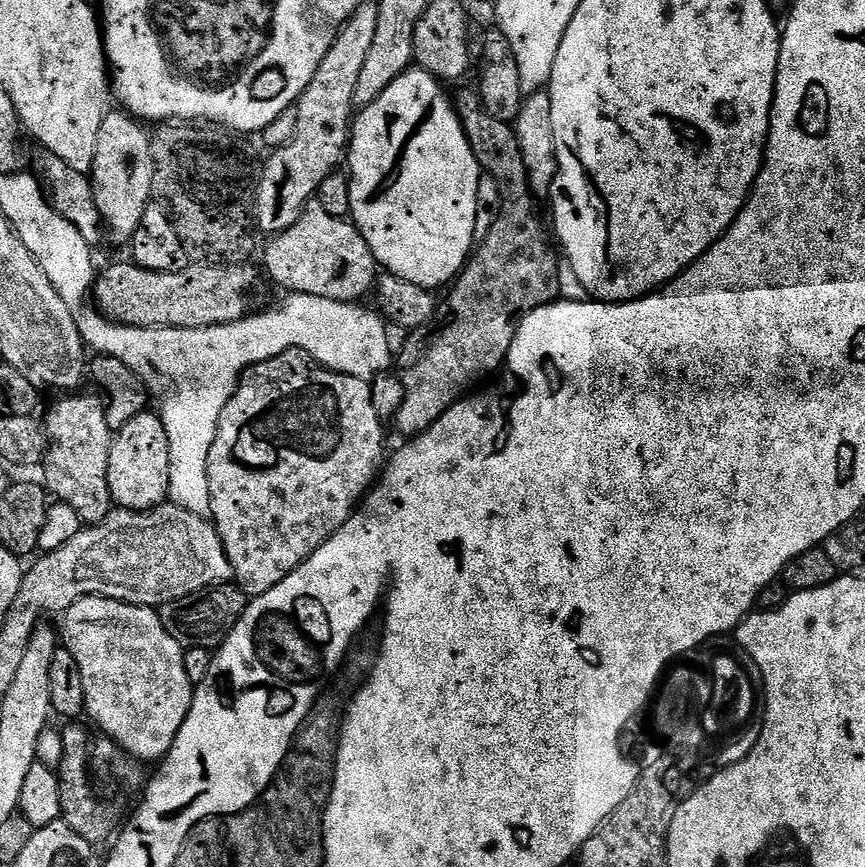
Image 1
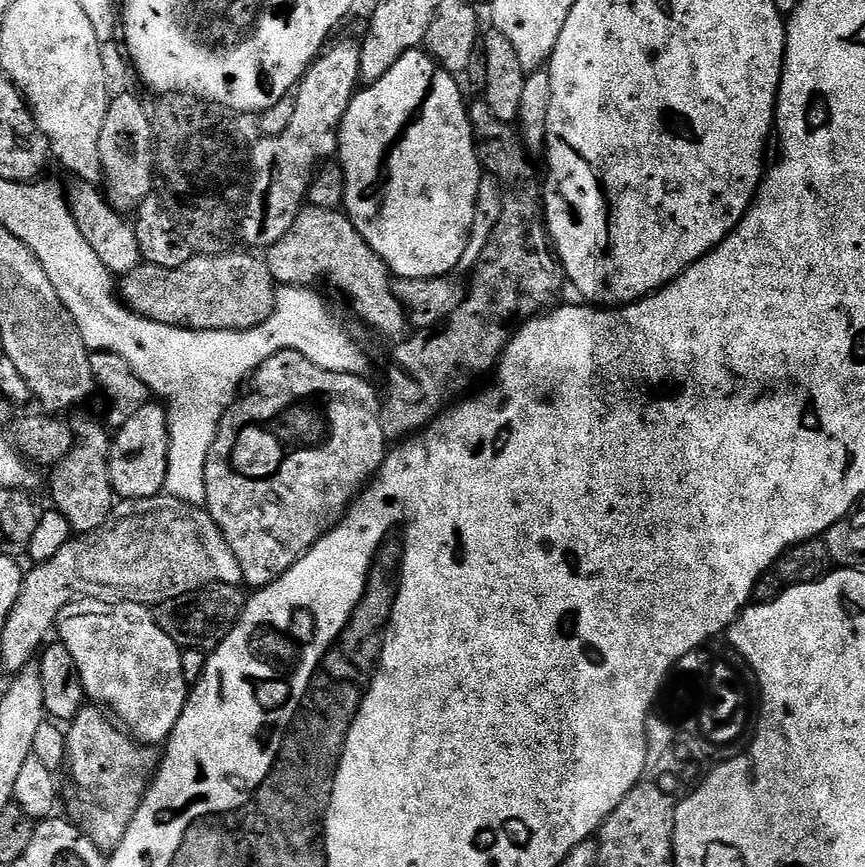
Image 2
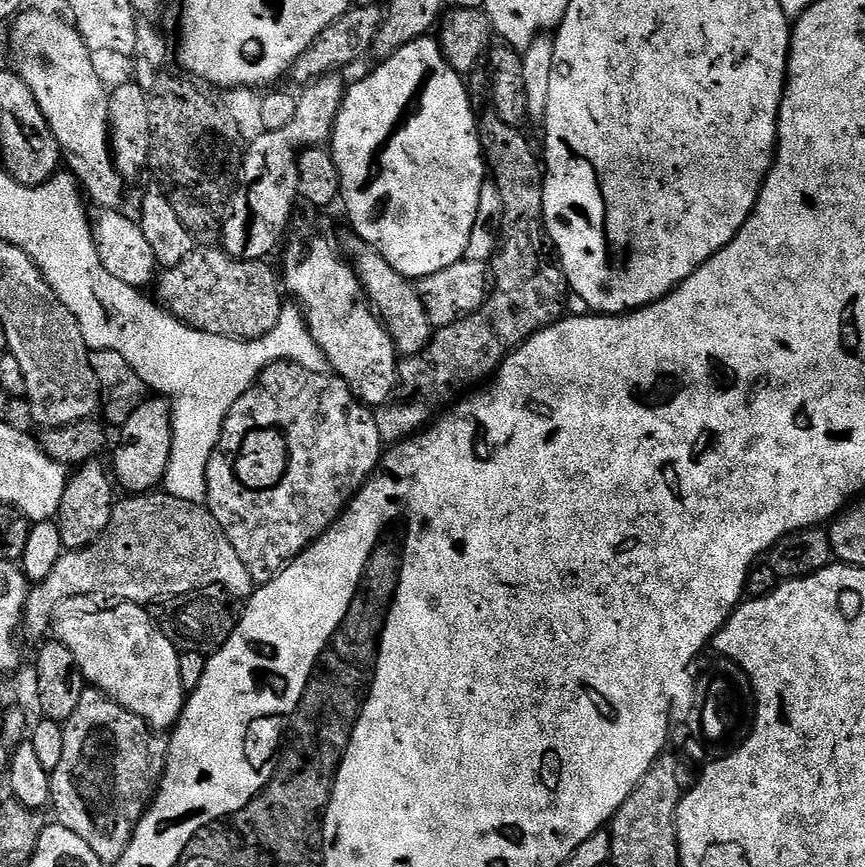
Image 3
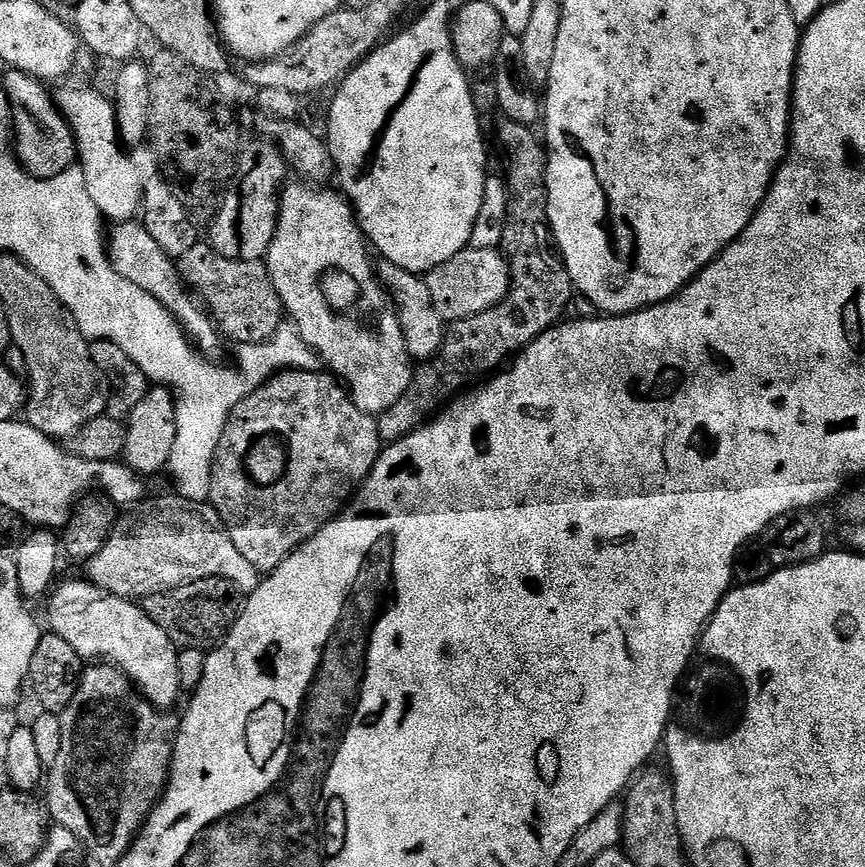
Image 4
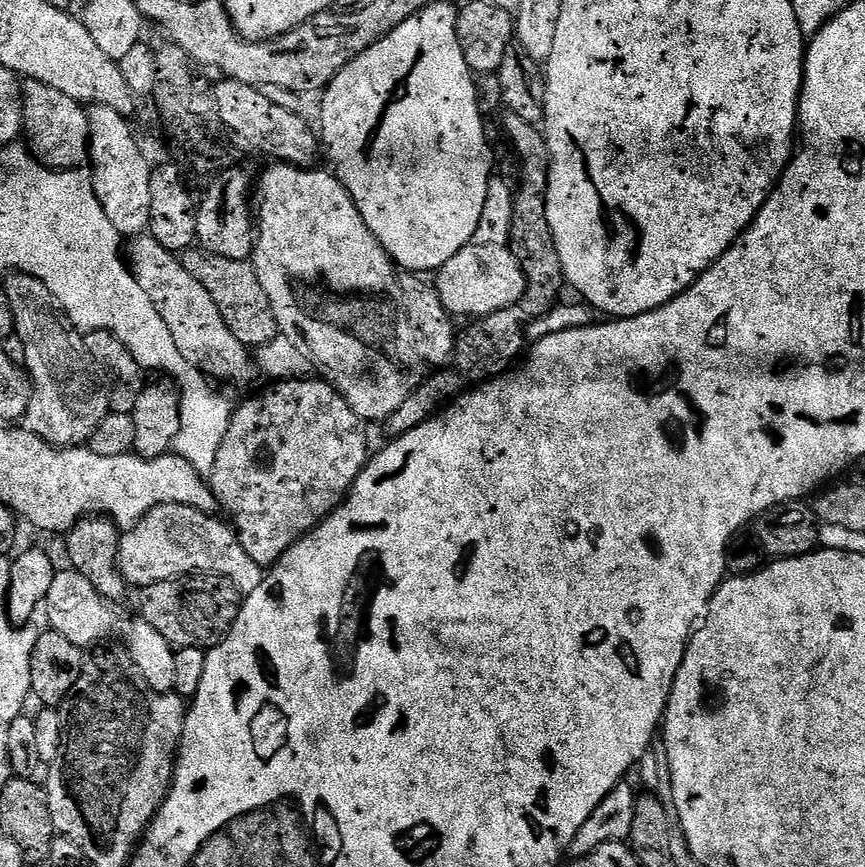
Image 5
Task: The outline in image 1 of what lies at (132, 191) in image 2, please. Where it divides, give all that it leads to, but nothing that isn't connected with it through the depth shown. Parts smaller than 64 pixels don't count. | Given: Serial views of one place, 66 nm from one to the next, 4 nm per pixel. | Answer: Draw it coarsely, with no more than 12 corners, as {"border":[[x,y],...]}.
{"border":[[110,110],[90,173],[109,237],[131,241],[153,199],[149,129]]}

